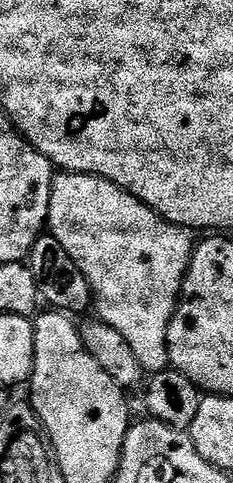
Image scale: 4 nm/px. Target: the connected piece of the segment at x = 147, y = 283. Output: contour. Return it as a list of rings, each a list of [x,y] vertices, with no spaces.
[[[64,171],[53,179],[47,229],[83,271],[93,292],[93,305],[101,312],[100,320],[131,343],[142,370],[160,373],[169,365],[167,331],[193,258],[194,234],[164,221],[106,177]]]

